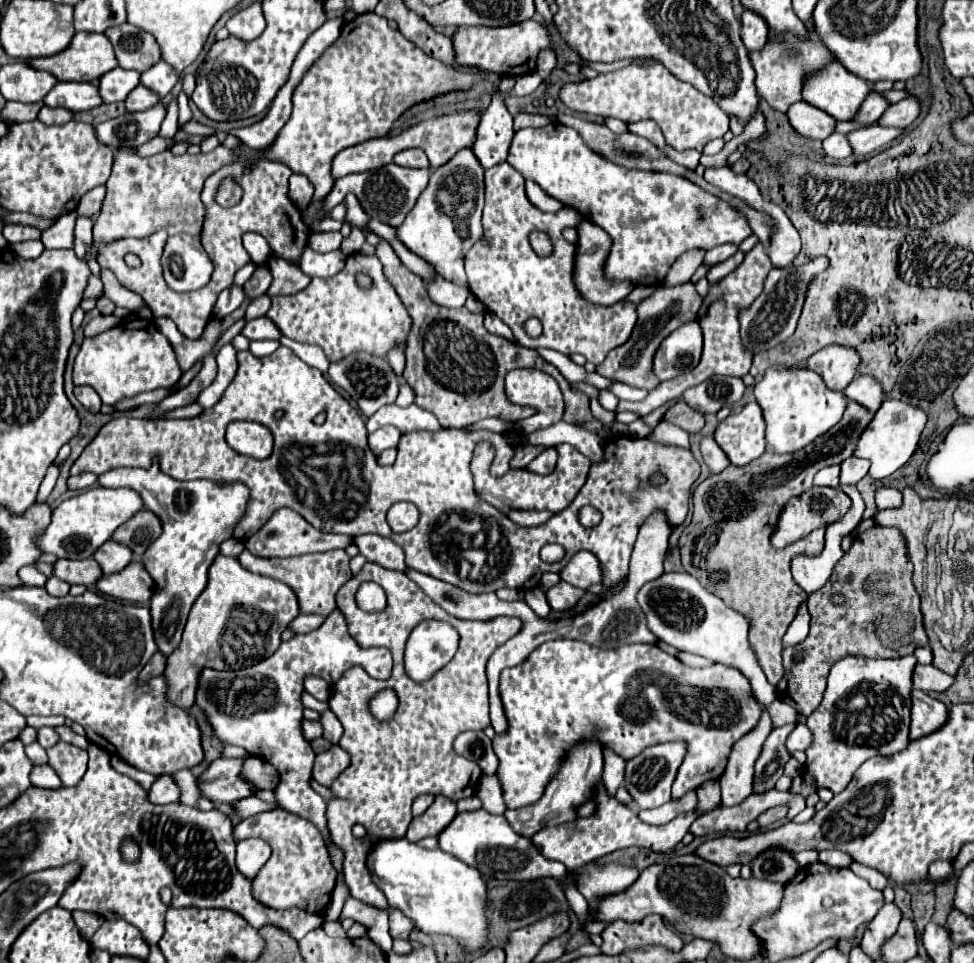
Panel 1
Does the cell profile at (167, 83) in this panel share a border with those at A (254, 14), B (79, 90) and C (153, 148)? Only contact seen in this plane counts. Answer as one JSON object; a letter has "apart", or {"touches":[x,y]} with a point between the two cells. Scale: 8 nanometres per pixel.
{"A":"apart","B":"apart","C":"apart"}

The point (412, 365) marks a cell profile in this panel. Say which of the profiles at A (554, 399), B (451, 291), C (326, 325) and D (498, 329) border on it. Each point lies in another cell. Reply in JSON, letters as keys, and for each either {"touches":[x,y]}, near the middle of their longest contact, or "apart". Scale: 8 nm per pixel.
{"A":{"touches":[528,405]},"B":{"touches":[436,303]},"C":{"touches":[397,295]},"D":{"touches":[494,333]}}

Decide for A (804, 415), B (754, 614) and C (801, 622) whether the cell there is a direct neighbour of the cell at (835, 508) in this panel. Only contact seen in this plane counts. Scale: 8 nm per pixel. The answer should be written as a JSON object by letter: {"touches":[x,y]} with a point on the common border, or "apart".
{"A":"apart","B":{"touches":[779,516]},"C":"apart"}

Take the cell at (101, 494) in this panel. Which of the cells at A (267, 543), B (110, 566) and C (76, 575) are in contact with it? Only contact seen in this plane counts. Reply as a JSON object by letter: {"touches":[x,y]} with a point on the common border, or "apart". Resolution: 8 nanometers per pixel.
{"A":"apart","B":{"touches":[99,546]},"C":{"touches":[74,559]}}

